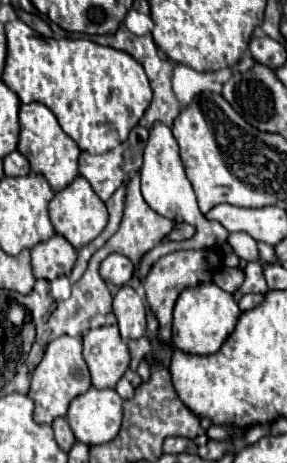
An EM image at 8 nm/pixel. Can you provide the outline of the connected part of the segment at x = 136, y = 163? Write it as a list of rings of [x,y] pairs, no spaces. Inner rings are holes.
[[[135,125],[127,141],[123,141],[117,149],[101,155],[91,155],[83,151],[79,155],[79,175],[83,175],[91,183],[93,191],[103,201],[107,201],[129,177],[129,173],[141,167],[147,137],[149,131],[141,125]]]

